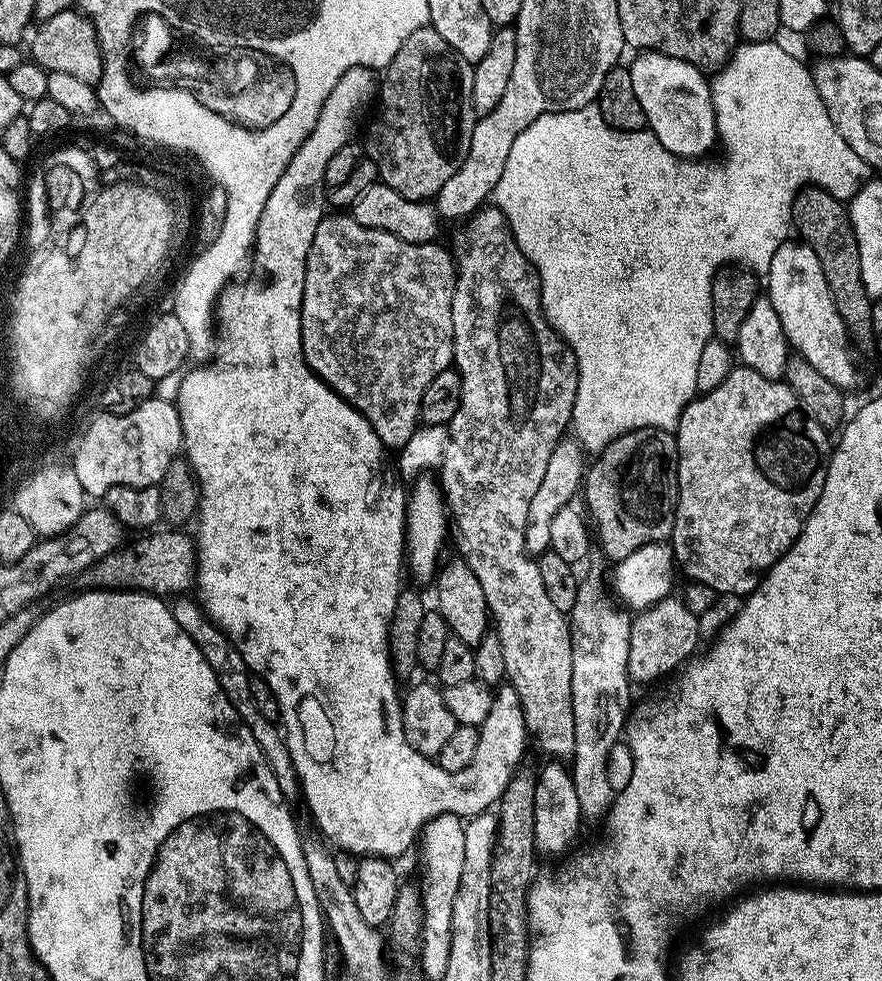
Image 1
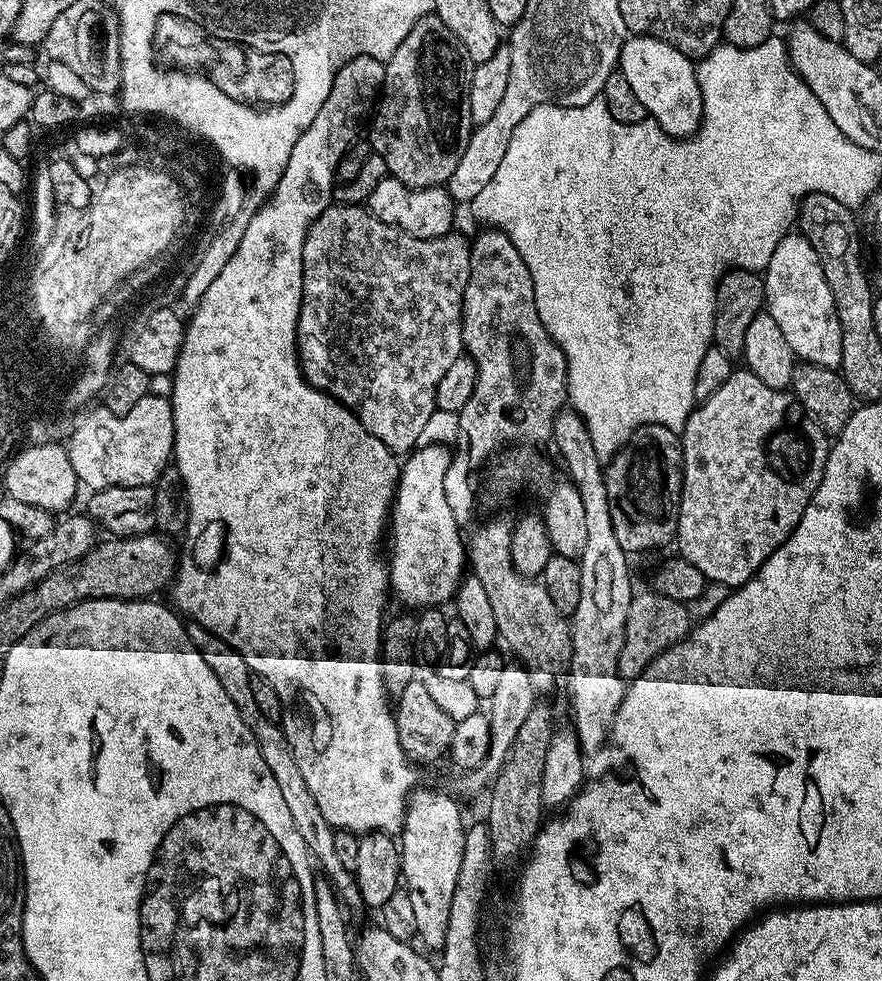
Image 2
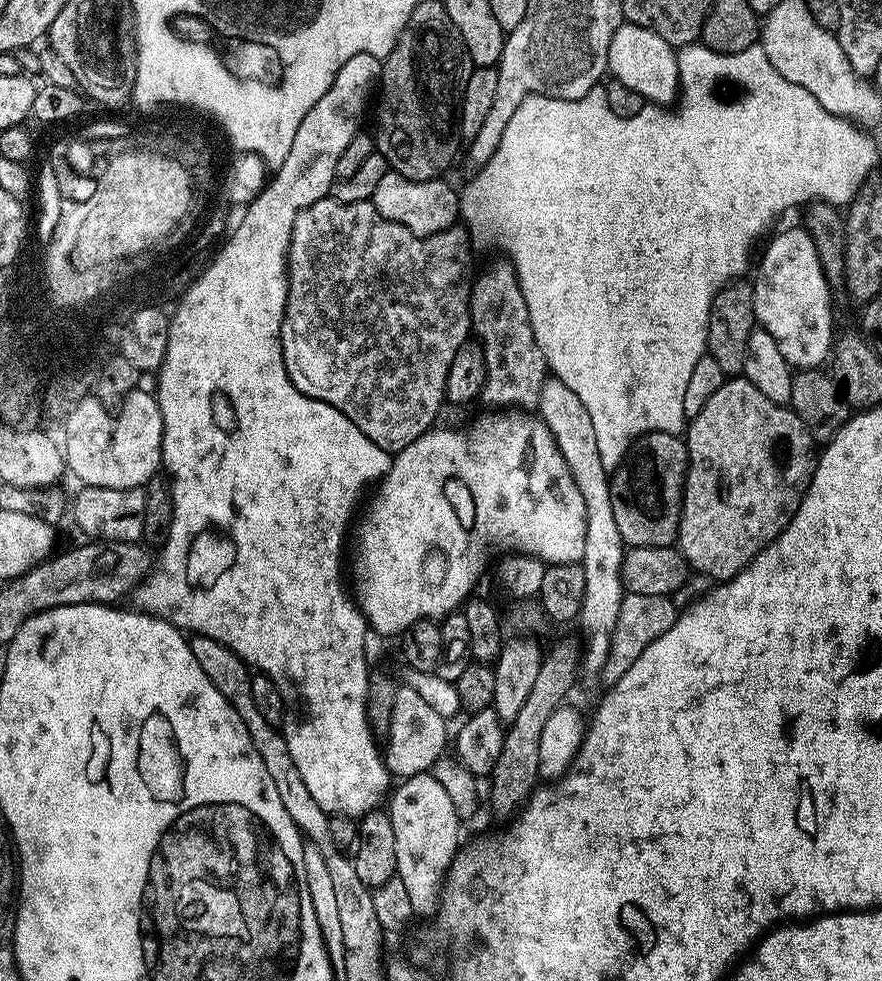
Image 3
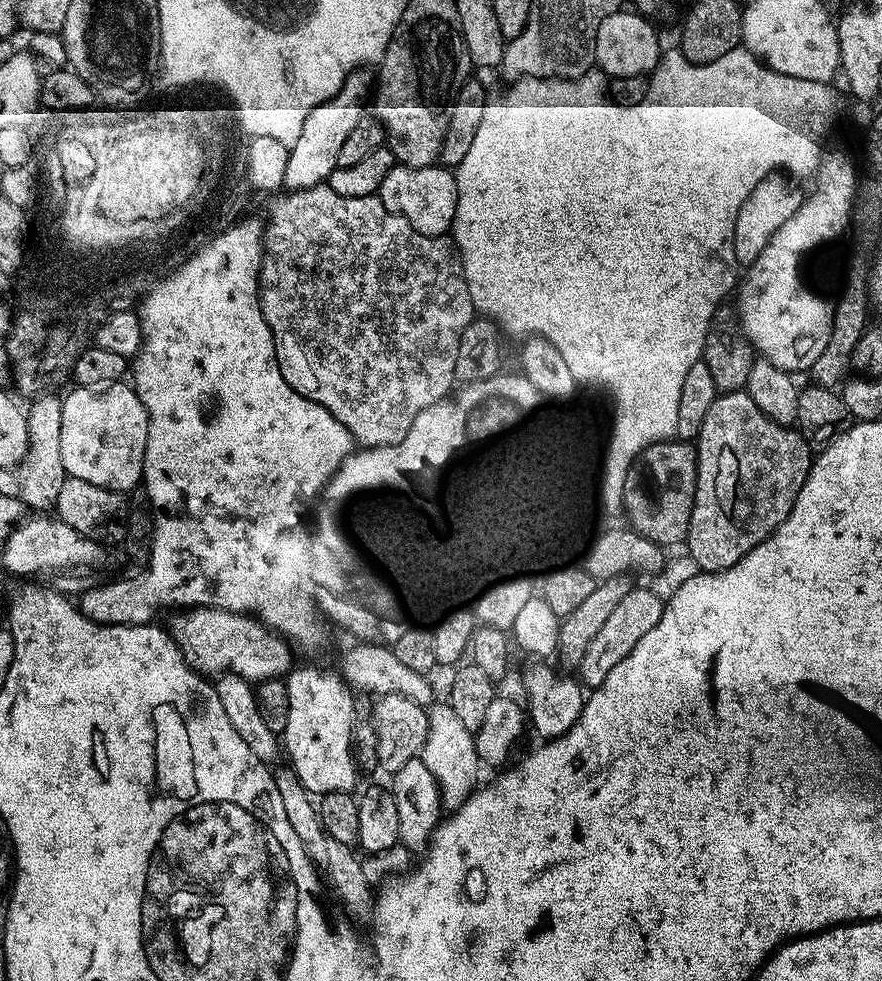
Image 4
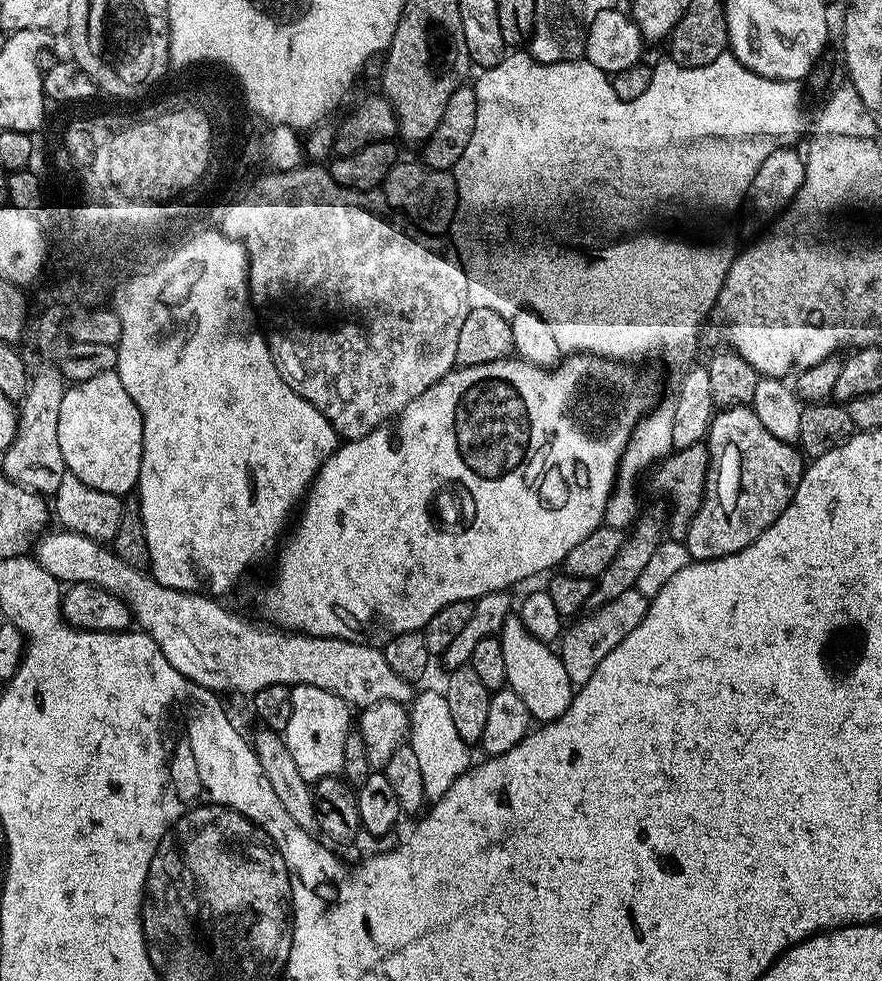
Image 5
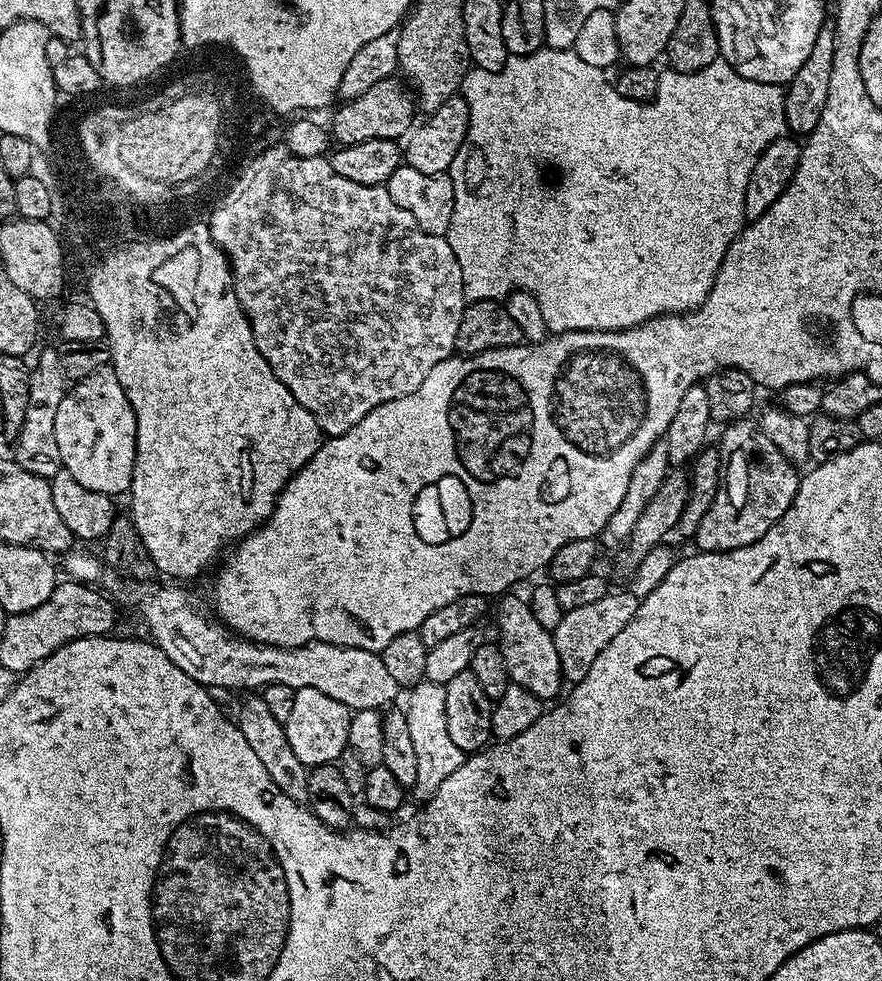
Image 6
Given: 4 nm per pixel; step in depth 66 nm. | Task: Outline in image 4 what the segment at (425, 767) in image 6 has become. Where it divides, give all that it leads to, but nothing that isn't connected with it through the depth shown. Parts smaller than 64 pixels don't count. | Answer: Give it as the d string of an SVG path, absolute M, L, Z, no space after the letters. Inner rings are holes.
M433 703L427 713L427 738L420 759L440 788L441 807L445 811L453 812L465 803L477 783L475 780L480 763L477 758L475 737L459 721L458 714L454 713L451 704Z

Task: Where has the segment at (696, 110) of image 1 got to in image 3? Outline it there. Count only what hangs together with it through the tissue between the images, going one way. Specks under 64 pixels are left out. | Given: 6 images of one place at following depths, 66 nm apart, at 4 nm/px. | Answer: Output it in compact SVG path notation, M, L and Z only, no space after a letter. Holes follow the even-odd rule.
M622 22L608 46L608 68L615 79L628 88L635 88L641 96L653 105L667 105L667 100L677 99L681 69L673 45L666 43L654 30L646 26ZM648 56L652 60L648 60ZM652 99L652 100L651 100Z

